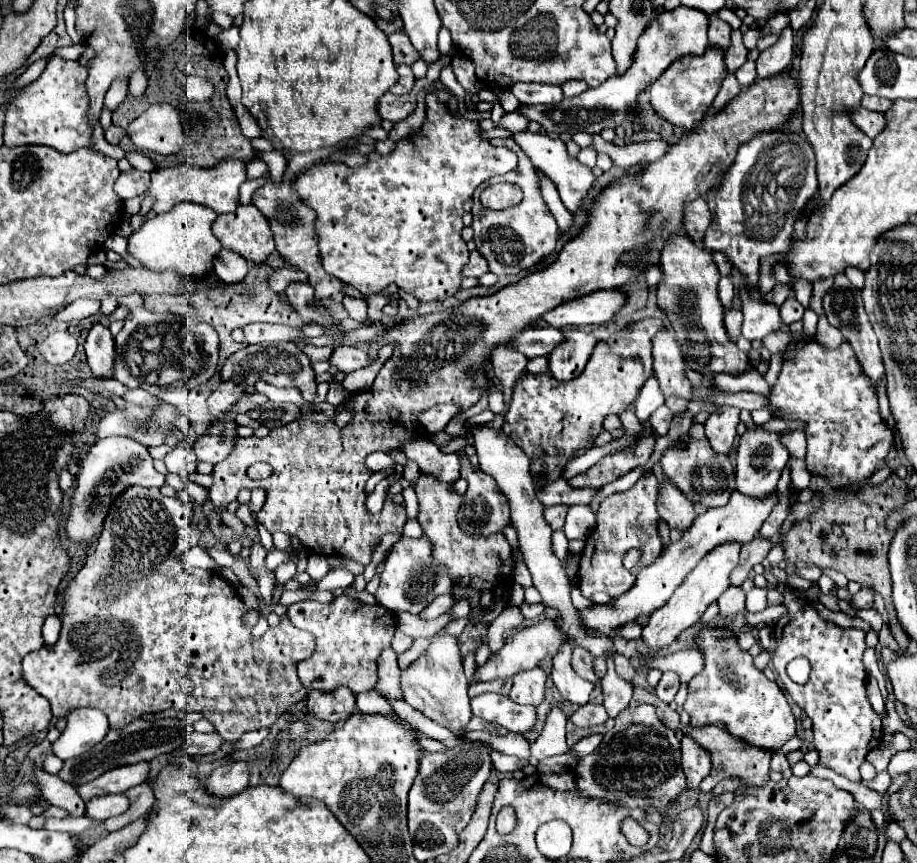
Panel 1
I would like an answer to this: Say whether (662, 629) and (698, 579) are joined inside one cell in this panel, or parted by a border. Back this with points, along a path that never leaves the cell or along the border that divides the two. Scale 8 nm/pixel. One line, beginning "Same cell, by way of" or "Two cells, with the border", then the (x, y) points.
Same cell, by way of (687, 608)

